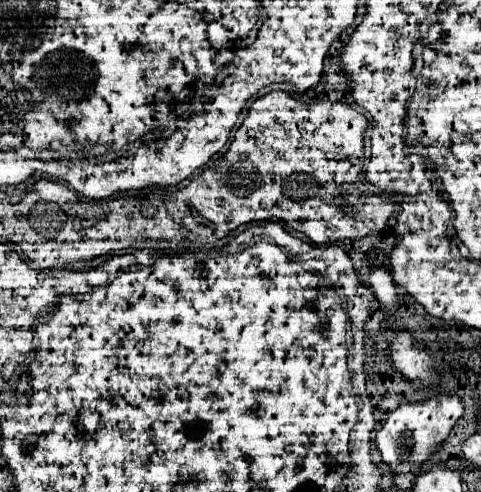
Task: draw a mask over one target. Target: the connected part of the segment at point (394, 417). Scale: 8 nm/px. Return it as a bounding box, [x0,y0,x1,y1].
[376,394,464,466]

